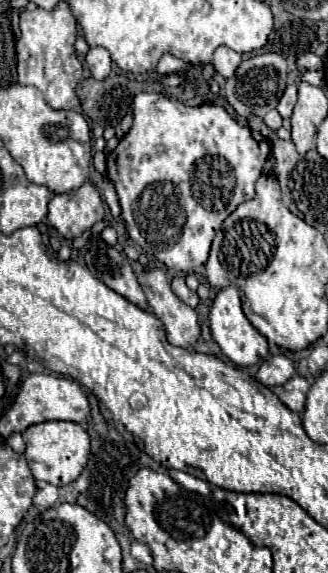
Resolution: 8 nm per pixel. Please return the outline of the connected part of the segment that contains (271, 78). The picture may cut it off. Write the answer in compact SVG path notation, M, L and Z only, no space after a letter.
M277 53L253 55L239 65L235 77L225 81L225 99L243 119L265 117L271 109L277 107L285 85L287 85L287 61L281 55Z

